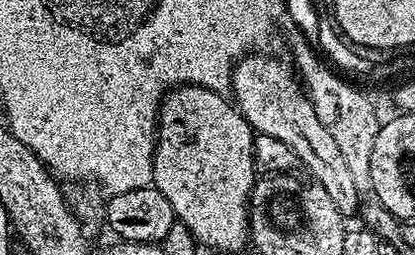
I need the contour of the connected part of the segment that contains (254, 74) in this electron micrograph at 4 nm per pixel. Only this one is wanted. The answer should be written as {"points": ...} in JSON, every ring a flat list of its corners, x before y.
{"points":[[253,56,241,58,230,74,230,89,234,93,232,101,238,112,254,128,255,134,272,135,272,139,288,143,304,169,306,165,305,172,318,181,324,191,328,191,332,203,336,203,336,211,340,211,346,219,350,219,353,213,355,216,360,209,356,179,352,179,352,171,348,171,348,163,345,162,336,139,332,139,329,127,320,123,320,115,316,115,310,94,306,92,295,70,274,57]]}

